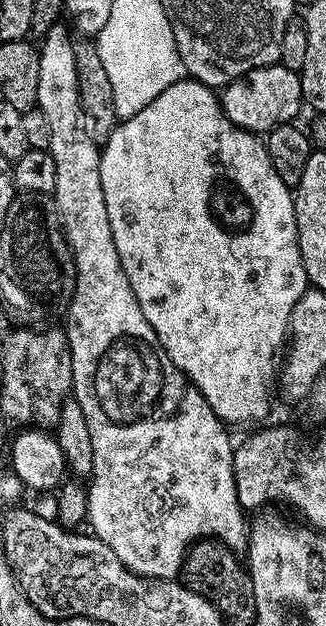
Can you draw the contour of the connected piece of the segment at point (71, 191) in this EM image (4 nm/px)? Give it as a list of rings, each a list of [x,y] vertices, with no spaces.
[[[62,25],[48,29],[48,33],[40,40],[38,52],[40,69],[38,70],[38,101],[36,107],[46,115],[47,129],[50,131],[50,146],[48,148],[52,161],[56,161],[56,185],[52,198],[60,212],[60,222],[70,250],[74,253],[74,296],[68,301],[70,312],[66,315],[64,334],[66,346],[70,353],[70,377],[72,380],[72,398],[78,402],[80,409],[84,409],[84,421],[88,421],[88,437],[92,437],[92,475],[88,479],[88,520],[89,530],[94,538],[104,541],[116,557],[120,557],[129,571],[135,575],[148,578],[177,580],[182,570],[182,562],[191,546],[198,540],[217,540],[242,557],[248,551],[248,519],[245,519],[244,508],[236,497],[236,481],[234,480],[234,447],[230,443],[230,435],[221,419],[204,401],[197,387],[182,374],[181,369],[172,362],[168,353],[158,343],[154,336],[152,325],[140,313],[140,305],[136,301],[136,293],[132,293],[132,285],[128,285],[128,277],[120,265],[120,253],[116,253],[116,241],[112,241],[112,225],[108,225],[108,205],[104,205],[104,189],[100,185],[100,154],[99,144],[88,137],[88,129],[84,129],[84,117],[80,109],[80,93],[76,81],[76,57],[74,56],[75,40],[70,39],[68,32]]]

